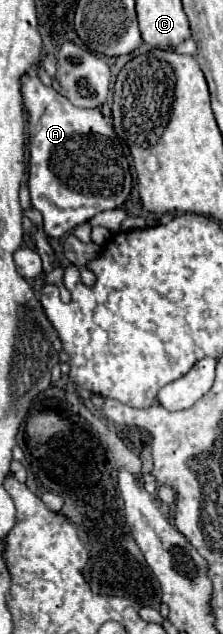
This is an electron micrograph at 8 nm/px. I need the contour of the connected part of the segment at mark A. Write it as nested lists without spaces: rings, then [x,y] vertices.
[[[34,73],[22,75],[20,93],[30,129],[30,203],[42,213],[46,235],[58,239],[96,213],[120,207],[130,195],[132,177],[126,157],[114,149],[114,127],[106,123],[100,109],[74,107]]]

